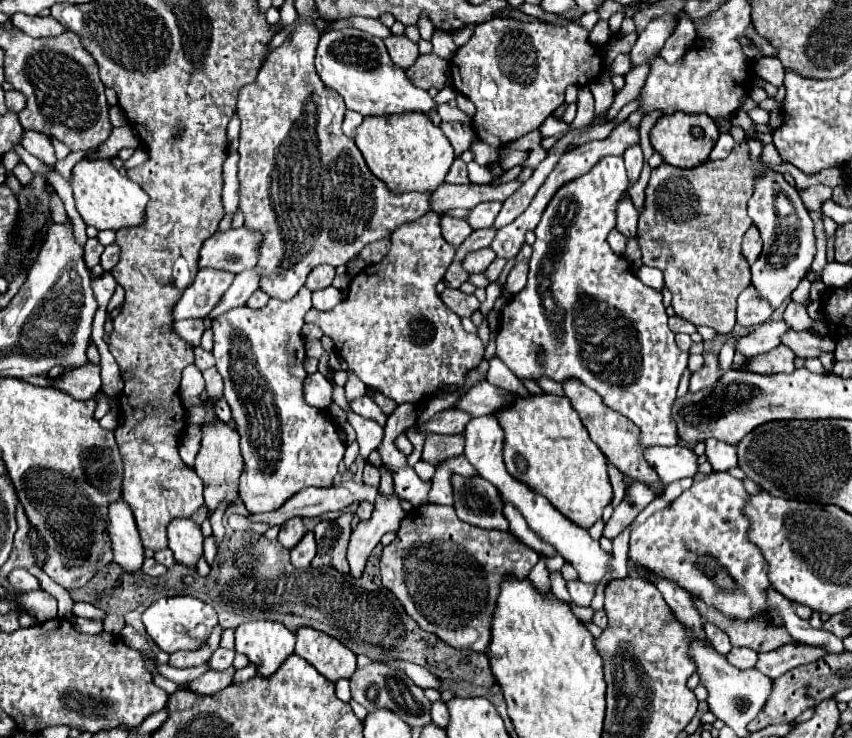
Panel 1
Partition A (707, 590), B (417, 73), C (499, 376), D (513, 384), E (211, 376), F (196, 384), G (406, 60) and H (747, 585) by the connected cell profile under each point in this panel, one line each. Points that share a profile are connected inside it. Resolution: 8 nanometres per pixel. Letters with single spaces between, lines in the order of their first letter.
A H
B
C D
E
F
G

